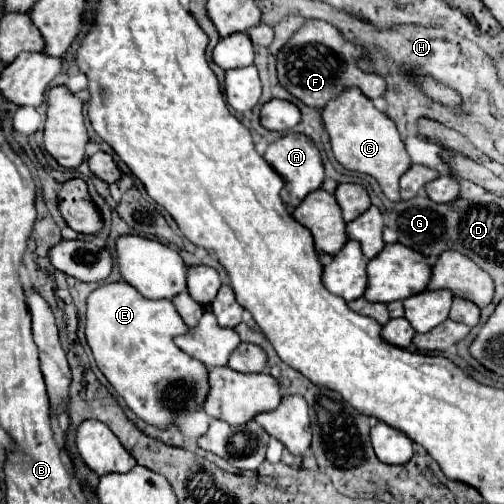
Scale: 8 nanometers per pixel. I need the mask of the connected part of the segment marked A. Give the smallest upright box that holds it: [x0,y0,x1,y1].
[264,133,324,207]

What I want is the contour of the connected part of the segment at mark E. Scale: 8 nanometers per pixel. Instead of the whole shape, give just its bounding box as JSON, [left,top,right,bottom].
[86,281,208,429]

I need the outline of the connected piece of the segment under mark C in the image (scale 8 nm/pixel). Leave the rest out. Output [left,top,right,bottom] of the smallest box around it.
[322,89,412,201]

